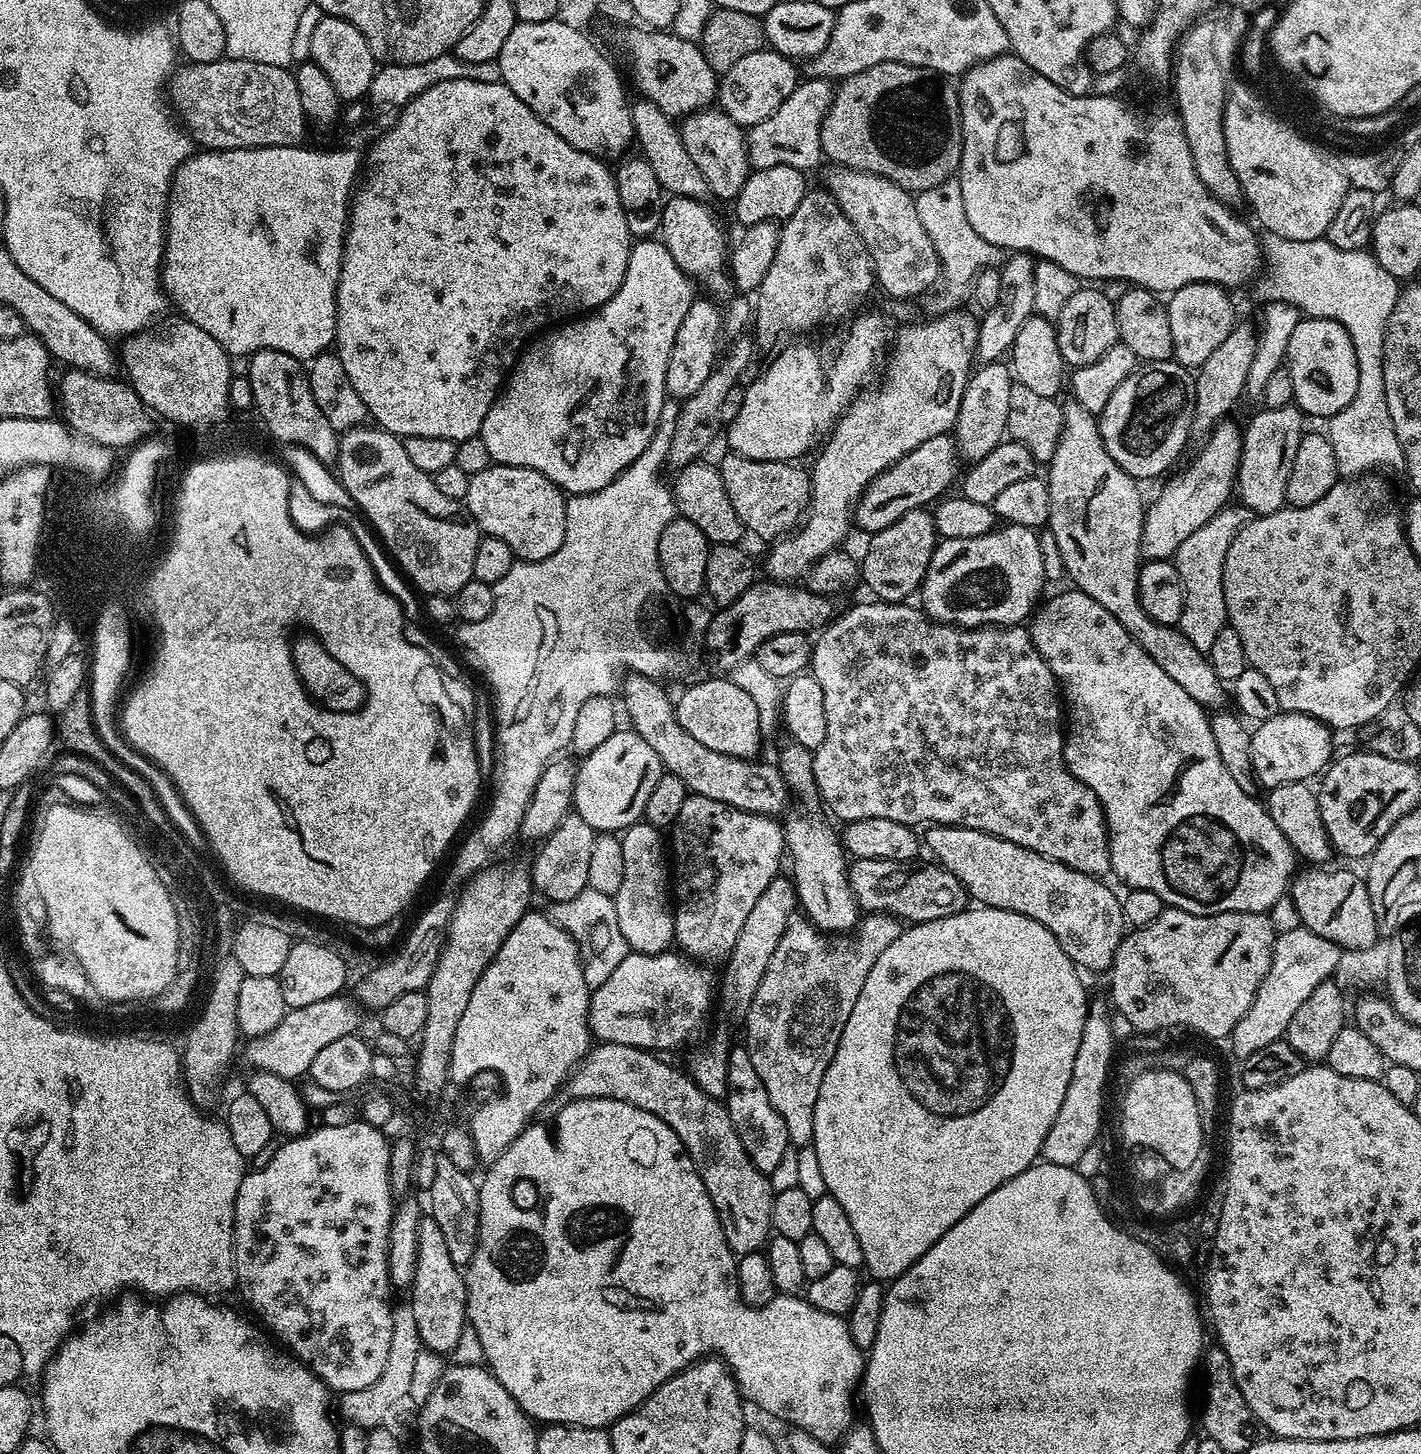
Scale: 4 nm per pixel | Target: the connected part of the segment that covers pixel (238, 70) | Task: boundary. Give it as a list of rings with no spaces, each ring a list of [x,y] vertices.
[[[231,58],[215,60],[209,64],[188,62],[183,66],[173,71],[166,90],[171,98],[171,107],[178,113],[188,135],[201,149],[234,150],[274,146],[295,148],[305,143],[304,135],[310,129],[310,121],[302,110],[302,97],[298,94],[296,77],[287,67],[279,68],[266,62]]]

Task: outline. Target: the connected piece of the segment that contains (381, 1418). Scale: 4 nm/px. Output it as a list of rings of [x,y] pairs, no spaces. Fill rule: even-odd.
[[[410,1302],[397,1303],[392,1312],[392,1332],[390,1338],[389,1357],[386,1358],[385,1369],[378,1376],[378,1380],[362,1390],[343,1392],[336,1405],[337,1413],[343,1421],[358,1425],[365,1430],[369,1428],[383,1428],[396,1425],[402,1414],[411,1407],[408,1397],[411,1377],[416,1358],[423,1344],[418,1334],[418,1324],[415,1321],[413,1306]]]

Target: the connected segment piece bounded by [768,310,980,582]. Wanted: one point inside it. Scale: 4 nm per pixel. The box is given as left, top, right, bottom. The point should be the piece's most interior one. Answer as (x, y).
(918, 398)

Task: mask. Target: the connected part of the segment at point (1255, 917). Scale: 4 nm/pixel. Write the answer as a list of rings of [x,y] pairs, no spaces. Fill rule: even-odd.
[[[1165,907],[1164,912],[1158,914],[1158,918],[1154,918],[1154,922],[1150,922],[1150,926],[1132,928],[1121,940],[1110,969],[1110,977],[1112,976],[1111,1007],[1115,1011],[1117,1008],[1124,1015],[1125,1022],[1140,1032],[1160,1032],[1163,1028],[1189,1028],[1190,1031],[1197,1032],[1200,1036],[1209,1036],[1212,1040],[1220,1040],[1223,1036],[1224,1039],[1231,1037],[1234,1026],[1238,1026],[1242,1014],[1246,1014],[1246,1010],[1250,1010],[1250,1006],[1258,994],[1258,986],[1262,986],[1262,978],[1266,978],[1266,970],[1270,970],[1272,951],[1276,945],[1277,935],[1276,927],[1272,925],[1271,915],[1263,912],[1219,912],[1203,916],[1202,914],[1190,914],[1186,910]]]

